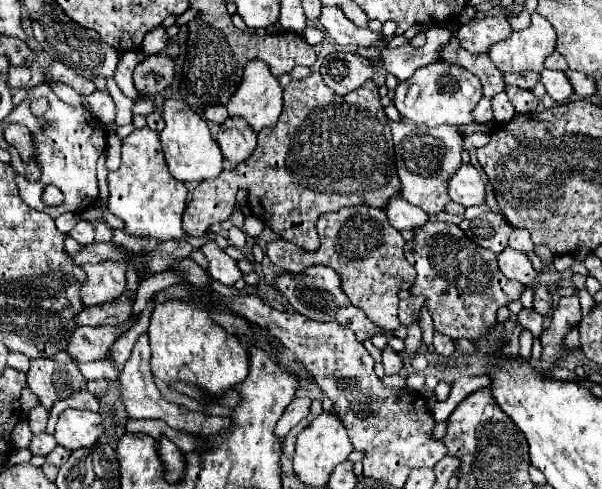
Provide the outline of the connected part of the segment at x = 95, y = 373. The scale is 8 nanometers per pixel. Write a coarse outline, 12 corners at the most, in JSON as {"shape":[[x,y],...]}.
{"shape":[[106,361],[80,363],[86,381],[116,381],[122,365]]}

